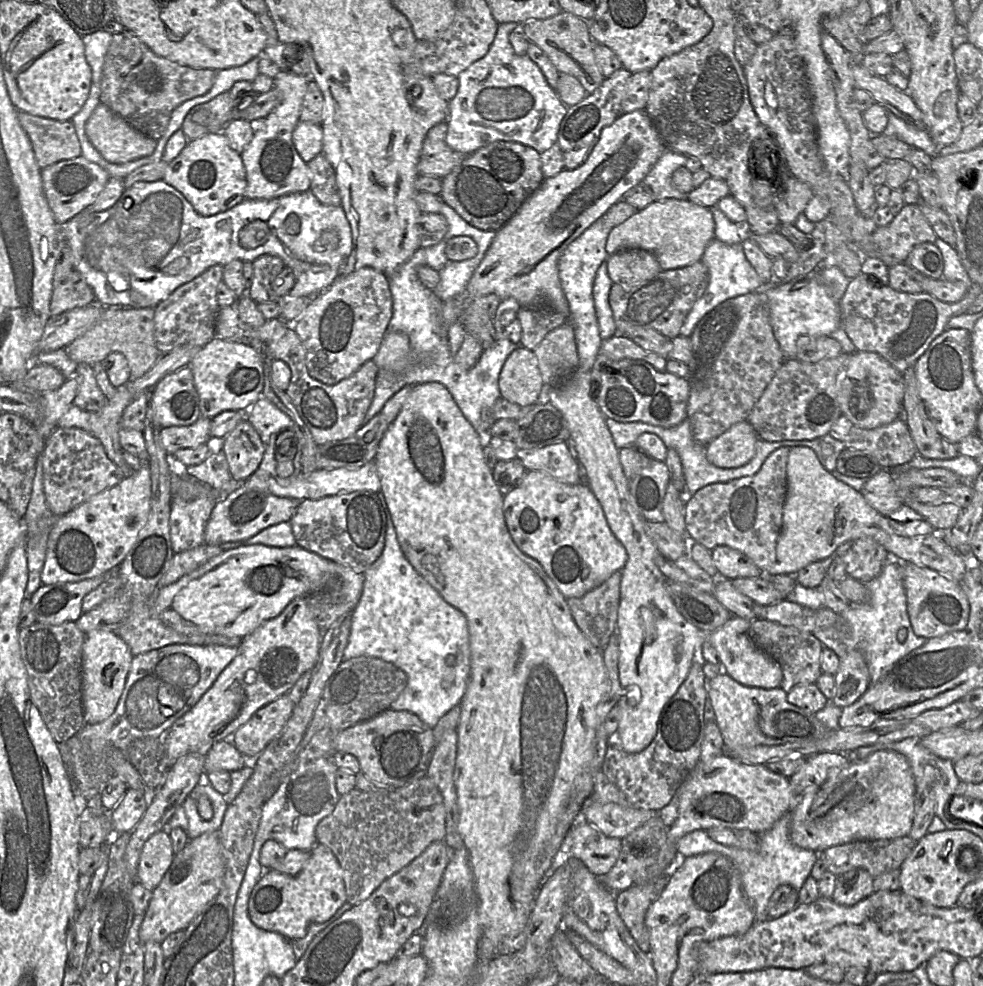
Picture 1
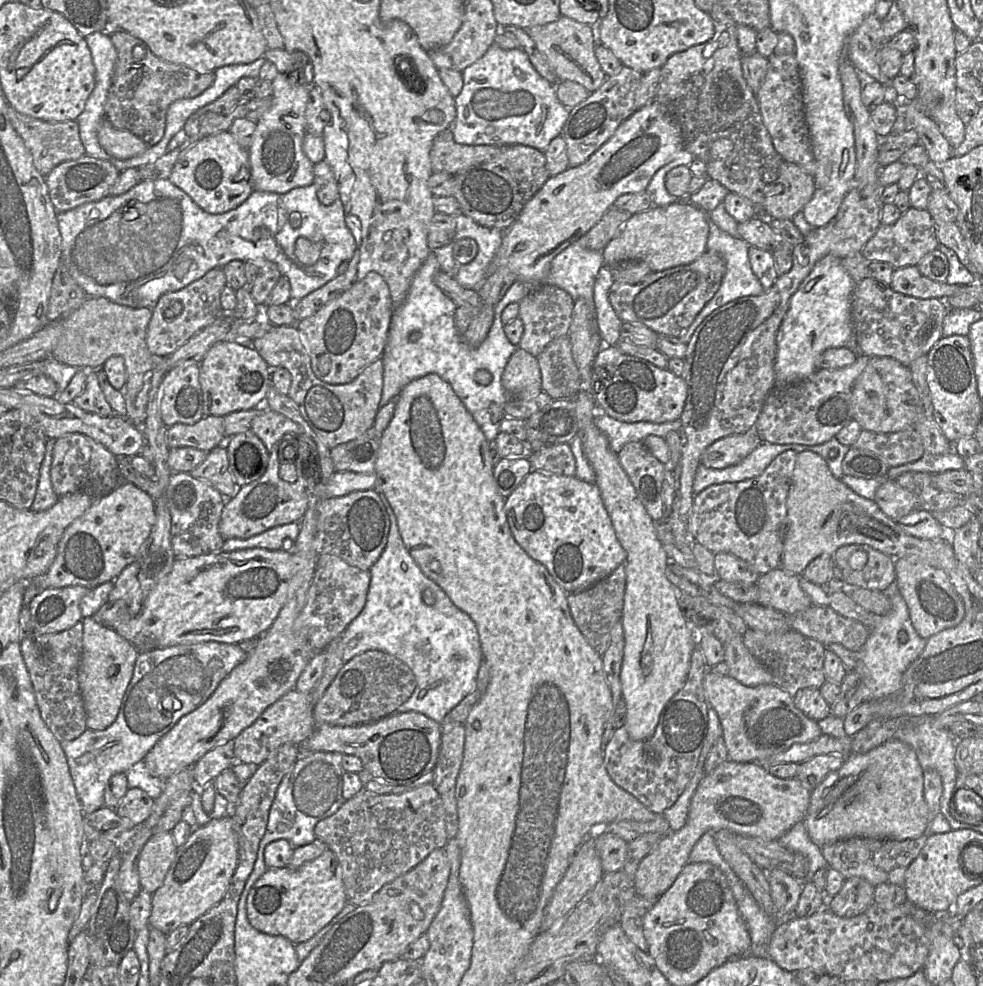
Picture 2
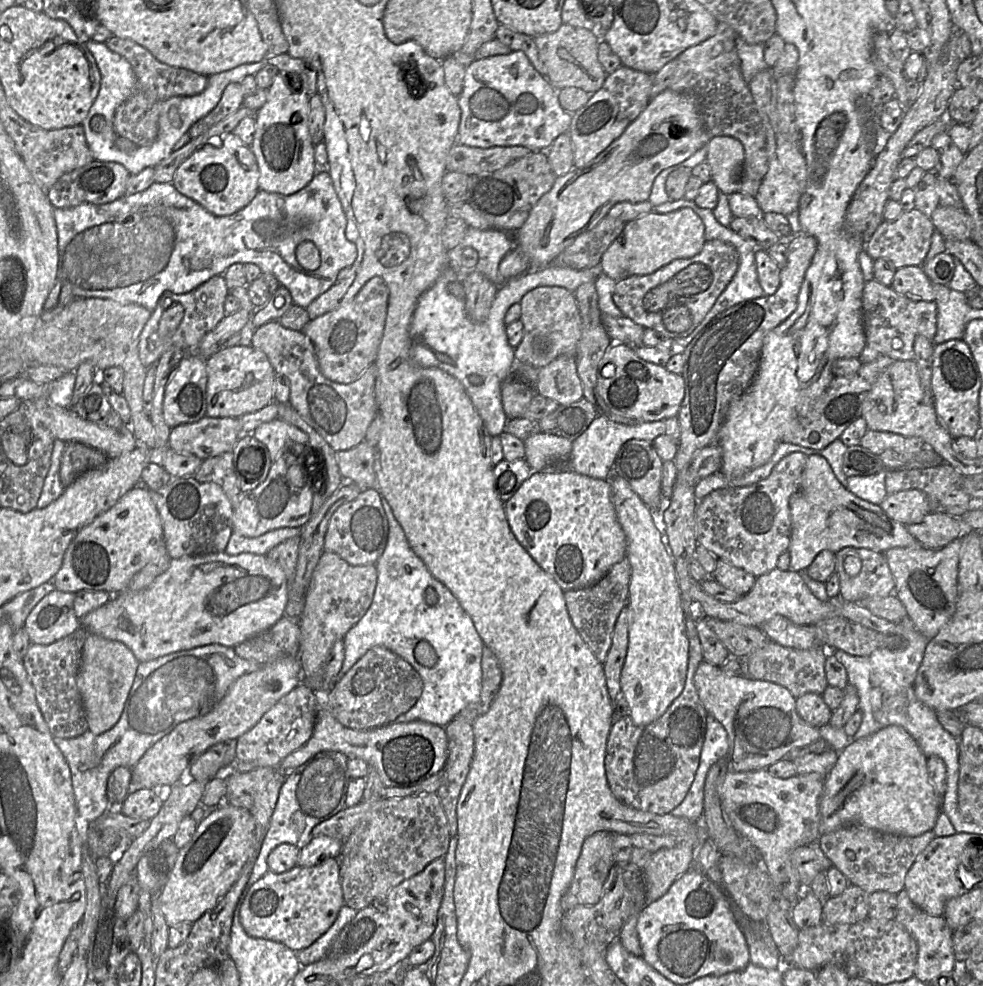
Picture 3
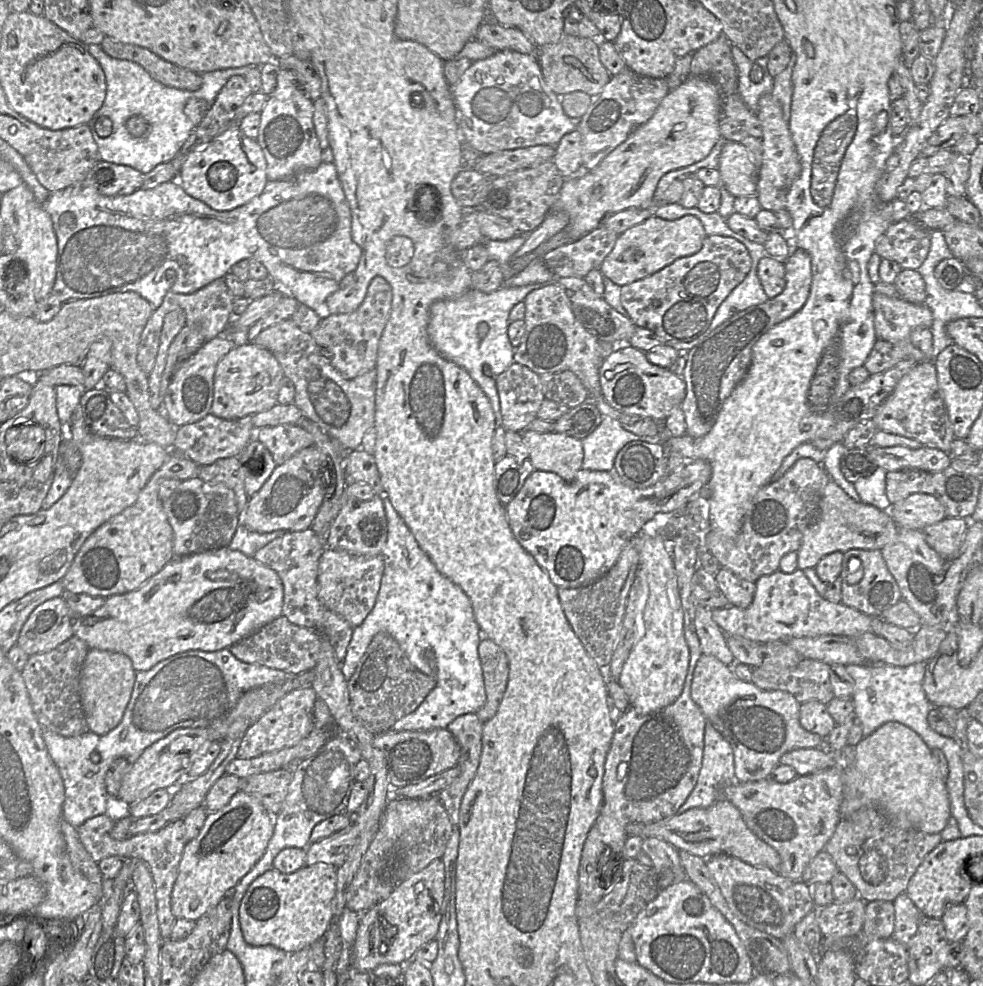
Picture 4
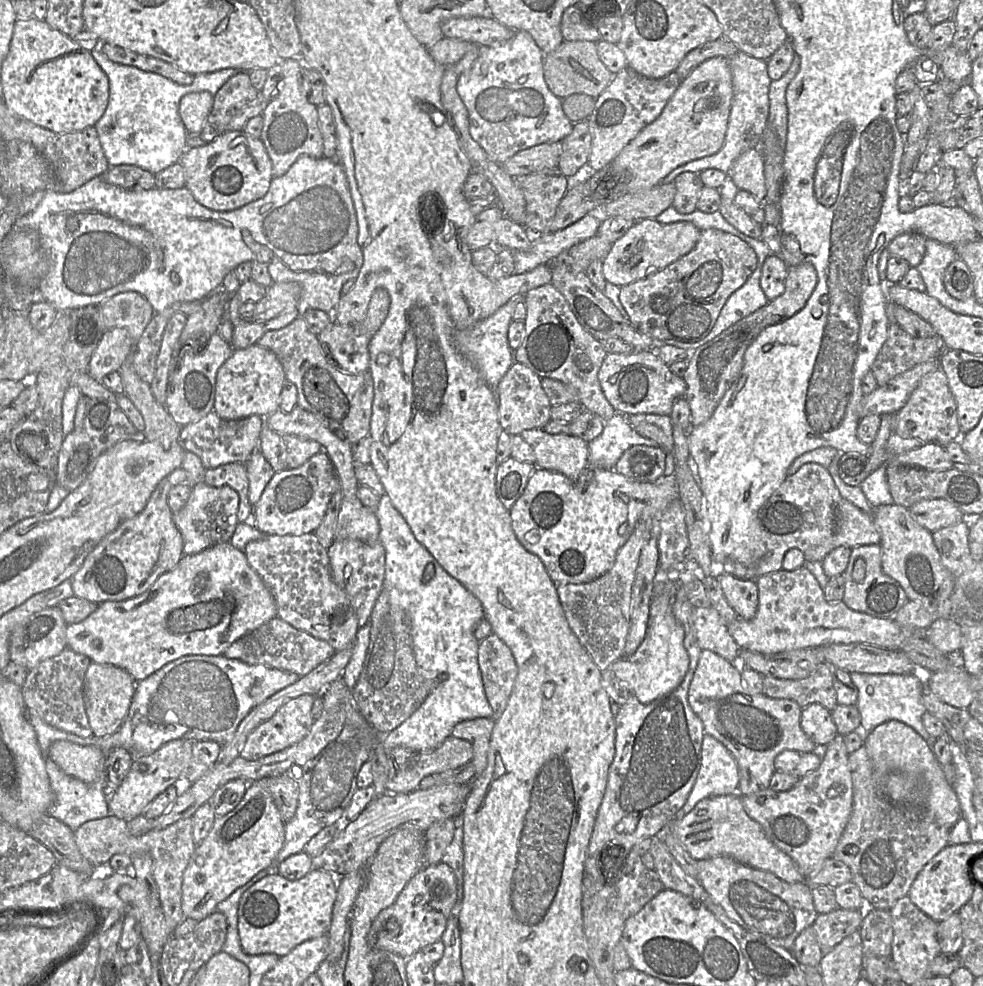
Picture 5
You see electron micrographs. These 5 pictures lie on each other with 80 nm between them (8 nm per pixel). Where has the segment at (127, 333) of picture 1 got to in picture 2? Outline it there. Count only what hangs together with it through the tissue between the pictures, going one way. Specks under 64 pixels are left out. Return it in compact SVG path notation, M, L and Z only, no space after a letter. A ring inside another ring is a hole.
M87 297L77 309L61 318L62 332L50 357L86 370L102 369L104 362L111 356L122 357L126 370L123 395L127 409L127 404L133 404L145 379L159 360L149 352L146 345L146 329L151 315L150 308L132 308L103 297Z

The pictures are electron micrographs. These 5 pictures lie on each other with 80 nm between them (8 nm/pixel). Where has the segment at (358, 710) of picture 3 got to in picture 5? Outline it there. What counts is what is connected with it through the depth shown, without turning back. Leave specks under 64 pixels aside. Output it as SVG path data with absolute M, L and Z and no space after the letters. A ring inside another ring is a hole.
M383 588L370 615L370 643L359 679L352 689L358 709L380 734L387 734L412 716L429 692L419 674L414 655L409 618L397 603L391 603Z

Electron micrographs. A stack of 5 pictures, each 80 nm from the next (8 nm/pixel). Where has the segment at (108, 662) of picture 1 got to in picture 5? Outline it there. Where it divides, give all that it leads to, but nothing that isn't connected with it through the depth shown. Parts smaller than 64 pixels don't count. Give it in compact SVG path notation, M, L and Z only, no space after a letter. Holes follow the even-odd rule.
M91 662L84 679L85 710L93 735L104 737L116 732L122 725L135 694L136 682L119 667Z

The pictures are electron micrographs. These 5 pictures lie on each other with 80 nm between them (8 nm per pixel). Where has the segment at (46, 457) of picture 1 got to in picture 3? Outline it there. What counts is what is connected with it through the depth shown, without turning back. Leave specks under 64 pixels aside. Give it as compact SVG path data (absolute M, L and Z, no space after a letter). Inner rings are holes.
M67 442L60 463L60 480L69 487L84 472L103 466L109 457L102 451L80 442Z

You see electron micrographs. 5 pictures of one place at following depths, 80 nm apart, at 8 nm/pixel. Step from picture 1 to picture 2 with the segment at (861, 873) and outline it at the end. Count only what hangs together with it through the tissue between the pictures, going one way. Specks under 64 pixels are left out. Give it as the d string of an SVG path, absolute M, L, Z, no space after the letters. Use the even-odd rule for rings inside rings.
M847 878L834 897L827 897L826 907L839 917L855 917L874 903L874 889L875 886L864 878Z

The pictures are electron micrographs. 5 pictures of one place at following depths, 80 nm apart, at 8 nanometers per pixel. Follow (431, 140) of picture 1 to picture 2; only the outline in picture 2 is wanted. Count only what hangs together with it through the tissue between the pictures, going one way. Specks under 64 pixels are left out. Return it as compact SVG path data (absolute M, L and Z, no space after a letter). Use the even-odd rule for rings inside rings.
M451 129L439 133L430 151L433 172L451 175L492 160L499 154L502 145L465 145L454 141Z

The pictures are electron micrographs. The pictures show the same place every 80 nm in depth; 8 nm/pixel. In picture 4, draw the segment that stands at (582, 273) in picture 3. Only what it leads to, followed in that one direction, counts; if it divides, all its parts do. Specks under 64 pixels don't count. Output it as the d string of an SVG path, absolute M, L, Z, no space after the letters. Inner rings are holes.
M535 283L520 287L502 286L492 293L483 293L469 290L465 294L446 300L434 302L430 308L430 317L427 327L428 336L433 347L446 359L464 368L471 378L479 385L488 397L496 420L496 428L502 426L500 398L497 390L496 379L514 363L515 349L508 337L509 314L512 308L533 290L549 283Z

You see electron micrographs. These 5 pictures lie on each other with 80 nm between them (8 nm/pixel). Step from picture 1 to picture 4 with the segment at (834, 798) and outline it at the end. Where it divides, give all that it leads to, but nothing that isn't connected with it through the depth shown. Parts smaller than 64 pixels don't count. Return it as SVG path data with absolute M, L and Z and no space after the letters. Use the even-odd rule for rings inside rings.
M896 721L883 724L855 746L855 760L844 769L842 818L865 806L879 809L898 828L940 833L952 816L946 781L932 750L910 727Z

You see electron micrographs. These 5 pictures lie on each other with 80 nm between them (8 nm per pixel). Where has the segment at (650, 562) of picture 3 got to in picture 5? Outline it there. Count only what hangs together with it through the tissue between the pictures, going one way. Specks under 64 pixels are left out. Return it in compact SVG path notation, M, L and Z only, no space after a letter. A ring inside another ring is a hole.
M669 594L652 596L648 630L643 642L632 656L614 661L610 670L641 703L651 703L672 692L683 681L689 667L683 640L684 630L673 615Z

